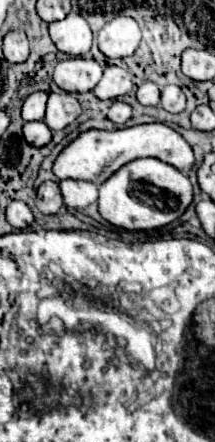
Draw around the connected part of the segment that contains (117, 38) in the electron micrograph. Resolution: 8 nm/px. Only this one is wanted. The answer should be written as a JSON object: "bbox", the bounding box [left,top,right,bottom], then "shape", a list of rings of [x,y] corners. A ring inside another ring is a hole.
{"bbox":[97,17,141,59],"shape":[[[115,17],[97,35],[99,49],[109,59],[133,55],[139,41],[141,29],[133,17]]]}

